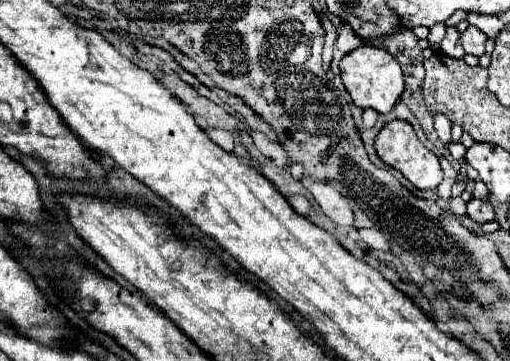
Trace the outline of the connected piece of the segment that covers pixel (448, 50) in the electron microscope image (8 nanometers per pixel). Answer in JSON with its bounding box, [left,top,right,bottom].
[441,27,465,59]

